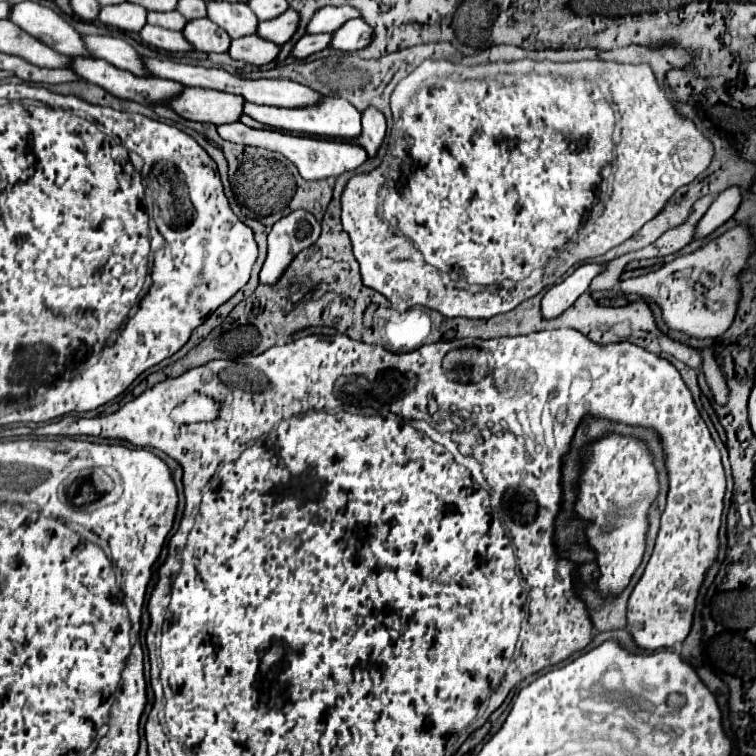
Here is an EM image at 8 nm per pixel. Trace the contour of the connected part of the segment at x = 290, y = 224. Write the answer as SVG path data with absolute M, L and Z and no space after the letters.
M300 209L274 223L268 233L268 257L260 271L260 283L274 285L290 267L294 257L312 247L320 237L320 223L312 213Z

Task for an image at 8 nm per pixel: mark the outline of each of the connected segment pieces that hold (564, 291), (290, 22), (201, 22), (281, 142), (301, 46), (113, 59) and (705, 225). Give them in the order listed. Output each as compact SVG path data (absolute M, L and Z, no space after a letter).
M580 265L572 275L568 275L560 285L552 285L542 297L542 317L556 319L560 317L582 293L588 291L590 281L596 273L602 271L602 265Z
M288 9L286 13L274 17L272 21L260 21L258 23L258 35L262 39L270 39L276 45L284 45L298 27L298 13L294 9Z
M206 17L188 21L186 27L182 29L182 35L194 49L204 53L210 53L210 51L226 53L230 45L230 37L224 33L224 29L220 29Z
M236 121L236 123L228 123L228 125L220 125L218 127L218 135L226 141L232 143L240 143L240 145L252 145L252 147L262 147L262 149L274 149L278 153L282 153L288 161L292 161L300 175L306 181L322 181L322 179L338 179L342 173L346 171L354 171L358 169L368 157L366 151L354 143L342 143L342 141L326 141L326 139L314 139L314 137L300 137L300 135L288 135L282 131L274 131L274 129L252 129L246 127L244 123Z
M322 33L322 35L304 35L294 47L292 47L292 57L296 59L304 59L312 53L318 53L322 49L326 49L326 45L330 43L330 33Z
M84 35L82 41L84 41L90 57L104 59L104 61L108 61L120 69L126 69L130 73L136 73L136 75L146 75L146 71L142 71L140 55L126 41L116 39L116 37L106 37L106 35L94 35L94 37Z
M728 187L726 191L722 191L714 203L710 205L710 209L704 213L704 217L696 223L696 231L694 231L694 241L696 239L704 239L708 237L712 231L716 231L722 223L726 223L738 209L742 201L742 193L738 187Z

